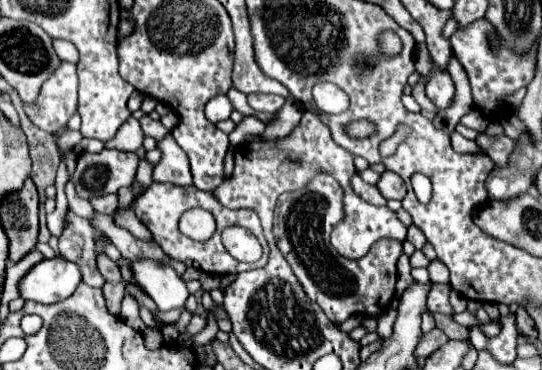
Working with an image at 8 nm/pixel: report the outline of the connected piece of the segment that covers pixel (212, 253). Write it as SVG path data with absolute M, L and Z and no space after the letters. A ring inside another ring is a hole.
M153 182L141 196L137 196L133 200L133 212L135 216L151 230L155 242L163 248L163 252L173 258L173 260L179 260L179 262L193 262L197 264L203 272L207 274L239 274L239 272L245 272L245 270L251 270L251 268L261 268L261 266L255 266L255 264L247 264L247 262L239 262L235 260L223 246L221 242L221 232L229 226L241 226L245 230L251 230L257 240L261 242L263 246L263 266L267 262L267 242L263 238L263 232L261 232L261 224L259 224L259 216L249 210L249 208L239 208L239 210L231 210L231 208L225 208L221 202L217 202L211 192L203 192L199 188L193 188L193 186L187 186L187 188L181 188L181 186L173 186L173 184L159 184L159 182ZM189 208L203 208L203 210L209 210L213 212L215 220L217 220L217 232L207 240L207 242L195 242L191 238L187 238L185 234L179 232L177 228L177 222L181 218L181 214Z

